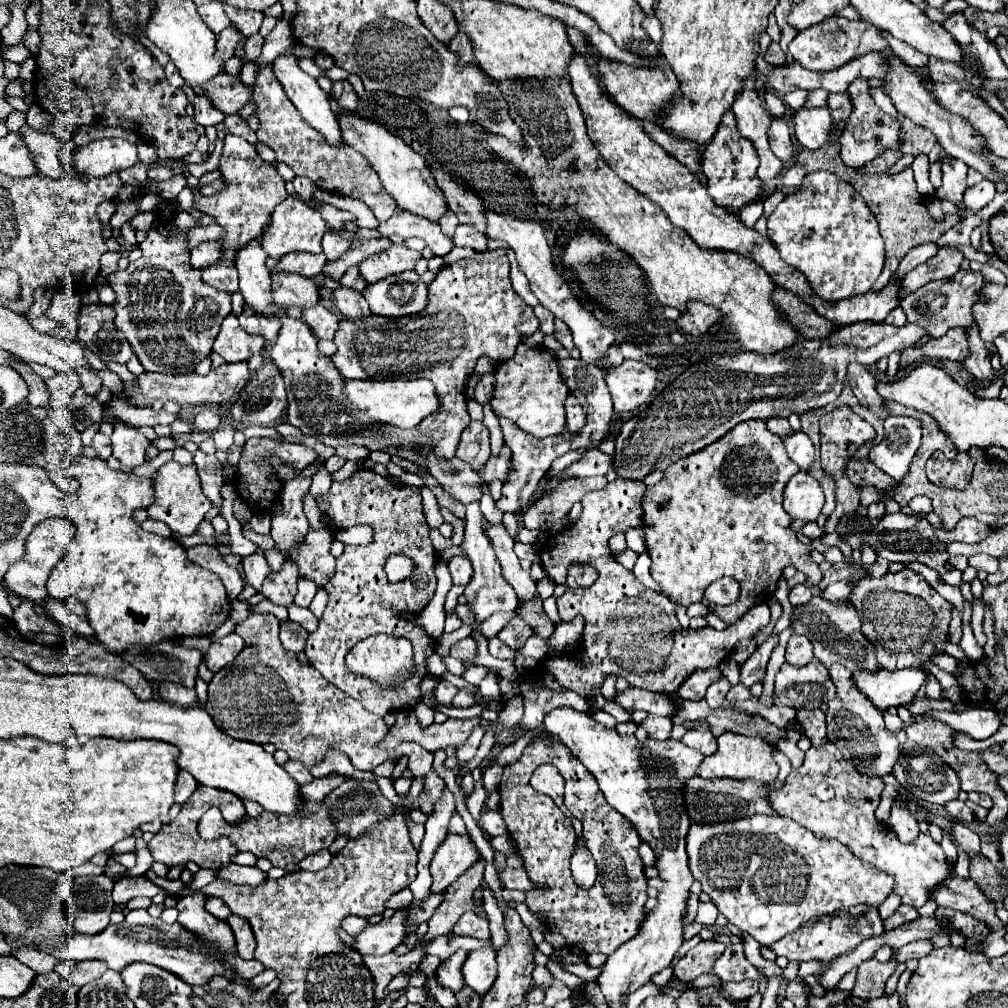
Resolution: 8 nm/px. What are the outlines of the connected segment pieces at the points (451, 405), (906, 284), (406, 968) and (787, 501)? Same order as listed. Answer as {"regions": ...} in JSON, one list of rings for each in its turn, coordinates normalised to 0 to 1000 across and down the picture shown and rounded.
{"regions":[[[[502,254],[486,260],[456,258],[444,262],[425,284],[425,289],[425,304],[413,313],[369,313],[337,319],[331,333],[335,349],[329,353],[329,359],[333,367],[347,377],[427,375],[437,393],[438,407],[433,413],[419,417],[415,425],[433,437],[433,452],[446,454],[454,444],[458,427],[466,421],[460,393],[464,369],[470,369],[470,361],[476,353],[484,353],[494,361],[508,355],[516,337],[534,327],[534,315],[510,290]]],[[[933,246],[927,256],[909,264],[905,270],[899,272],[899,276],[895,278],[893,296],[909,290],[911,286],[915,286],[925,278],[942,278],[952,268],[952,260],[954,260],[954,252],[950,248]]],[[[411,940],[401,948],[395,948],[391,944],[377,948],[377,950],[361,948],[361,956],[369,964],[369,970],[371,970],[371,994],[373,996],[381,994],[381,990],[383,990],[381,982],[393,966],[411,966],[415,962],[421,946],[423,946],[421,940]]],[[[792,468],[782,476],[778,484],[778,504],[788,516],[806,518],[813,512],[817,502],[817,488],[813,480],[798,468]]]]}

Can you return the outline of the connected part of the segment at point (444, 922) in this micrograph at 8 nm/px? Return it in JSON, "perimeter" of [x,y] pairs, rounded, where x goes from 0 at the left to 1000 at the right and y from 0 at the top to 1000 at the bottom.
{"perimeter":[[[476,851],[468,861],[464,861],[464,865],[460,865],[460,869],[456,869],[456,873],[452,873],[452,877],[448,877],[448,881],[440,885],[440,893],[433,901],[431,909],[425,913],[427,923],[423,931],[429,933],[437,927],[444,927],[448,923],[448,917],[456,911],[456,907],[462,901],[466,903],[470,901],[468,887],[478,877],[480,859],[482,859],[482,853]]]}

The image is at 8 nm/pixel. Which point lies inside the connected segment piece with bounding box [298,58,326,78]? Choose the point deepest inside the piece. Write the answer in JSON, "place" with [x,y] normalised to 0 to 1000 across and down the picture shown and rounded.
{"place":[306,65]}

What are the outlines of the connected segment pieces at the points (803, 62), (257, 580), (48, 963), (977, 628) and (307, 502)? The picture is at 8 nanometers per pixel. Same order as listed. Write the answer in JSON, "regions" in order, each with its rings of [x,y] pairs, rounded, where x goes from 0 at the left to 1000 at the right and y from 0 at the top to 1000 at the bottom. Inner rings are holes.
{"regions":[[[[827,16],[792,32],[792,36],[784,42],[784,54],[788,62],[808,71],[829,69],[851,56],[857,56],[867,50],[877,50],[877,48],[881,48],[881,42],[873,36],[873,30],[869,26],[861,24],[859,20],[839,20],[839,18],[827,18]]],[[[256,544],[254,550],[242,554],[240,563],[242,563],[242,569],[244,569],[244,577],[246,577],[248,581],[252,581],[254,587],[258,587],[260,577],[268,571],[268,562],[266,562],[266,558],[264,558],[260,546]]],[[[20,940],[14,944],[14,948],[22,954],[22,956],[28,956],[32,962],[36,962],[38,966],[44,966],[44,964],[50,964],[56,960],[56,956],[60,954],[56,948],[52,946],[44,946],[44,944],[38,944],[38,942],[32,942],[32,940]]],[[[965,592],[964,605],[963,621],[965,623],[965,628],[966,631],[968,631],[968,637],[970,637],[972,641],[976,641],[976,639],[978,639],[978,629],[975,627],[974,617],[977,601],[974,600],[968,592]]],[[[304,490],[304,494],[302,494],[302,508],[304,508],[304,514],[306,514],[306,518],[308,518],[308,524],[310,524],[310,526],[325,524],[325,520],[319,520],[321,510],[317,508],[317,504],[315,504],[313,496],[312,496],[308,490]]]]}

